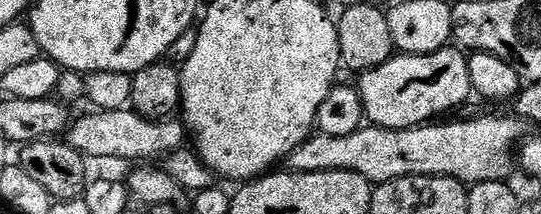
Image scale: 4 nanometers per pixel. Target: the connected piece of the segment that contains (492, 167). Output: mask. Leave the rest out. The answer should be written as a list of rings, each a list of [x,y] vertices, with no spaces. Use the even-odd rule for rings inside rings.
[[[509,116],[474,117],[471,121],[450,121],[447,125],[427,123],[411,129],[359,127],[348,135],[328,135],[319,132],[317,135],[311,135],[307,141],[300,143],[300,147],[296,147],[296,151],[290,153],[288,165],[295,173],[311,173],[329,169],[356,171],[356,175],[364,175],[364,179],[368,179],[374,185],[383,185],[392,179],[415,177],[416,175],[454,177],[467,186],[489,181],[506,181],[509,173],[516,169],[516,146],[524,137],[522,134],[523,122],[517,116]]]

